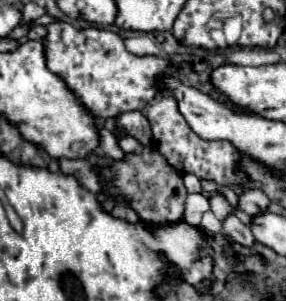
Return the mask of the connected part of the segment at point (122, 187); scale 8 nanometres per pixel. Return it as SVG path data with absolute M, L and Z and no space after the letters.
M146 145L142 153L126 153L120 161L92 151L88 155L88 161L98 171L102 193L116 203L126 203L128 207L132 207L146 227L154 229L160 225L174 225L184 221L184 203L188 191L182 183L182 175L166 163L156 147Z

